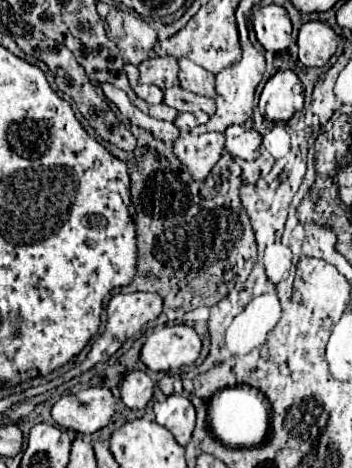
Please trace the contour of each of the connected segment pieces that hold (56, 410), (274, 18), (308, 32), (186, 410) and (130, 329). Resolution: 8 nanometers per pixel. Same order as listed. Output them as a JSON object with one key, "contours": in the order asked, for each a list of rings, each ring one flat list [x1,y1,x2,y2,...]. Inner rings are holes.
{"contours":[[[86,388,78,394,62,396,52,406,52,418,62,428,92,434,110,422,114,408,116,400,108,388]],[[262,6,254,14,254,30,258,42,268,52,286,50,292,44,292,22,282,6]],[[306,22,298,34,298,58,304,66,324,66,336,52,336,34,334,30,320,22]],[[172,394,162,402,154,404,154,414,156,414,156,422,168,428,180,446,186,446,190,442,196,410,188,398]],[[134,292,134,294,116,294,116,296,112,296,112,300,108,304,108,322,106,322,104,334,92,344,92,350,88,352,86,360,80,362,76,368,68,370,66,374,62,374,58,380,54,380,54,386,84,374,86,370,90,370,94,364,98,364,102,360,108,360,128,338,132,338,136,332,140,332,146,322,156,320,160,316,160,312,162,312,162,298,156,292]]]}

